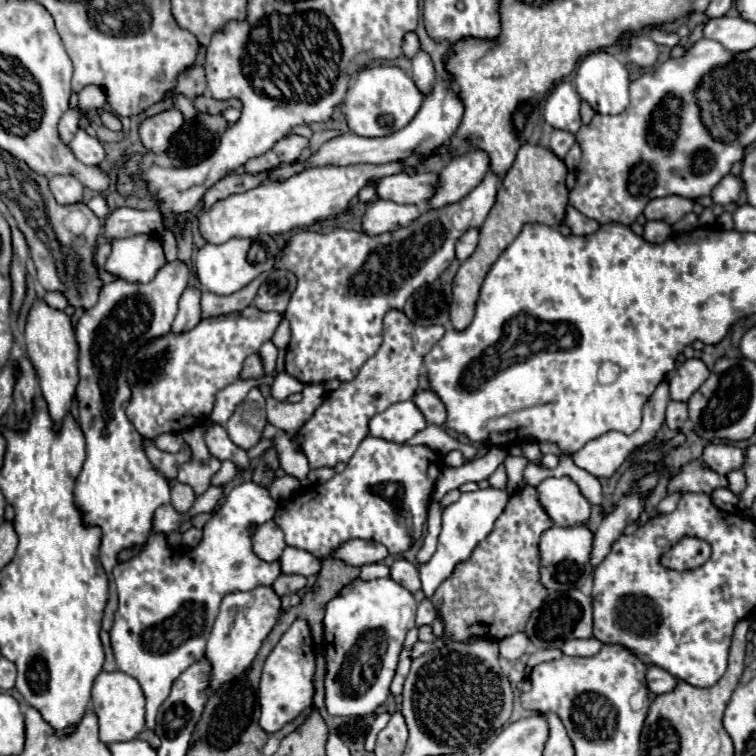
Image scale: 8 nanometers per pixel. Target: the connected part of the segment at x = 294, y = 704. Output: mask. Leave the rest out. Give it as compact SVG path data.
M296 619L292 627L280 637L272 653L268 655L262 679L260 679L260 727L272 735L280 731L286 723L292 723L294 717L304 713L314 705L314 671L316 671L316 657L312 647L312 631L304 619Z

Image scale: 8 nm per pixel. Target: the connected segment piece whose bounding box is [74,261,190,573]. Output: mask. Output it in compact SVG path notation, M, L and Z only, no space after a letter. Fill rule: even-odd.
M172 261L172 263L166 263L150 283L130 283L122 279L108 283L104 285L104 291L100 291L98 303L92 309L84 311L84 315L76 323L78 369L80 369L76 399L78 399L78 423L86 437L86 461L74 485L74 503L82 513L84 525L102 529L100 563L106 569L106 573L110 573L118 563L120 551L142 547L148 541L148 533L152 531L154 511L162 503L170 503L168 481L148 461L142 449L142 435L126 417L126 407L132 397L132 391L128 385L128 365L130 365L128 359L132 359L136 351L144 347L144 343L170 333L170 325L178 311L178 299L188 285L188 277L190 277L188 267L180 261Z

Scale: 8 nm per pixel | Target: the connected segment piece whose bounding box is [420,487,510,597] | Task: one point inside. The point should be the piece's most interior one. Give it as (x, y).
(465, 523)

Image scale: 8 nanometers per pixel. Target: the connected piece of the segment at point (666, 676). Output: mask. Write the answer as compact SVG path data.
M652 665L648 667L648 673L646 673L646 681L648 681L648 689L654 691L656 695L662 695L662 693L670 693L676 689L678 685L678 679L672 677L668 671Z

